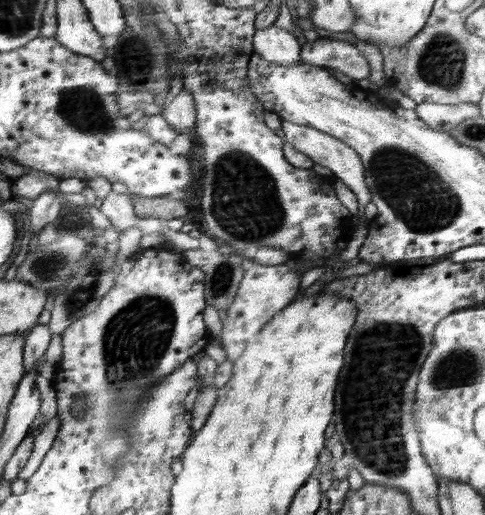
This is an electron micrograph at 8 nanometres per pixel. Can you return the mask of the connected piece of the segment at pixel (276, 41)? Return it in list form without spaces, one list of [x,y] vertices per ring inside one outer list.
[[[269,25],[256,33],[255,49],[261,59],[273,61],[285,67],[301,61],[302,38],[291,34],[287,29]]]

